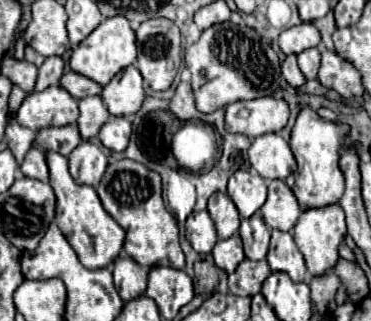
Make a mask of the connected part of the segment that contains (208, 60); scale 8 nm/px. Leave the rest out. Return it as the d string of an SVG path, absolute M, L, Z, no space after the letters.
M231 21L205 29L199 41L187 47L185 65L193 75L191 87L195 93L195 105L201 113L213 113L235 101L273 95L281 81L281 61L271 45L263 41L257 31L245 25L241 29Z

